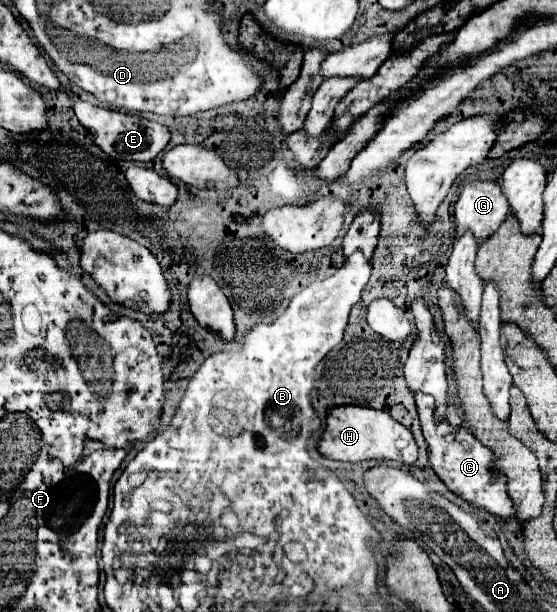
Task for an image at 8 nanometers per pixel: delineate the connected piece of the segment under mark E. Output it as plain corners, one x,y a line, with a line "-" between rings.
77,101
73,105
73,111
75,111
75,117
79,119
79,123
87,131
91,131
99,149
105,151
115,161
141,161
141,163
153,161
157,157
157,153
163,151
165,145
169,143
167,127
157,121
149,121
149,119
143,119
137,115
127,115
127,113
95,107
87,101

